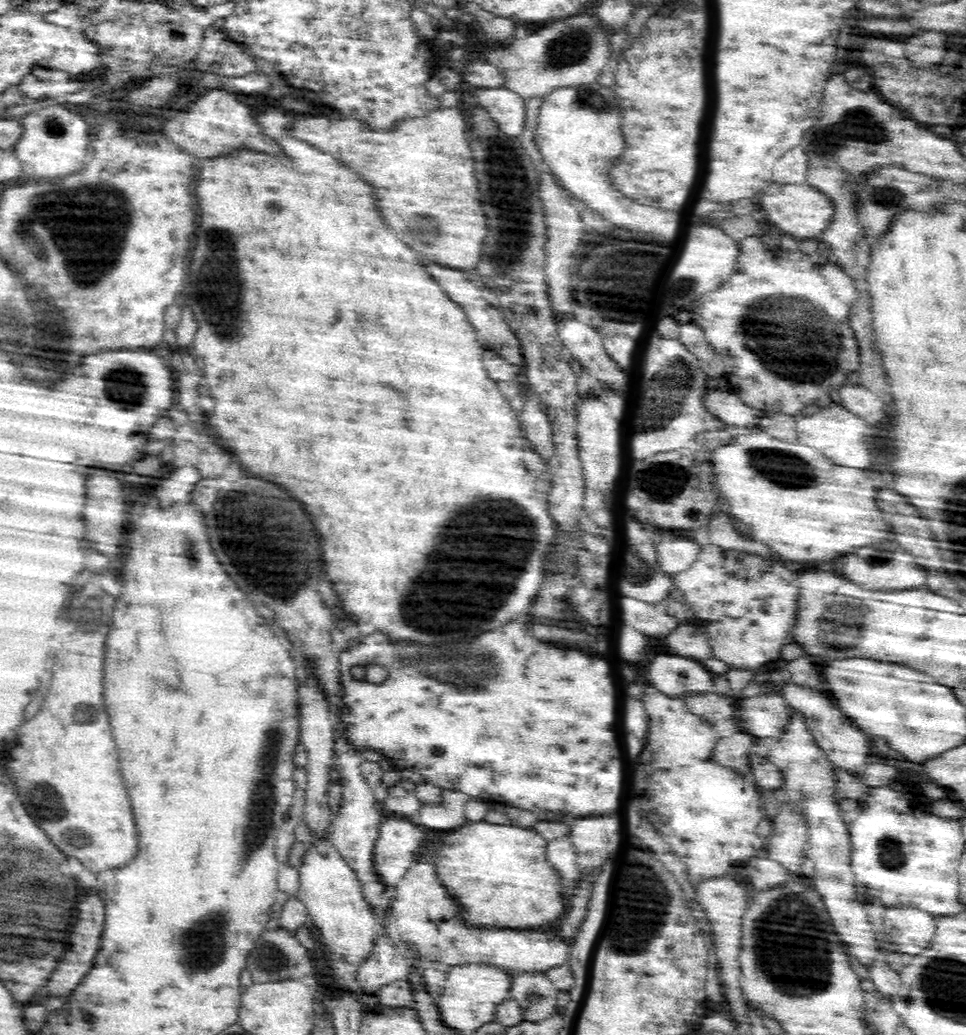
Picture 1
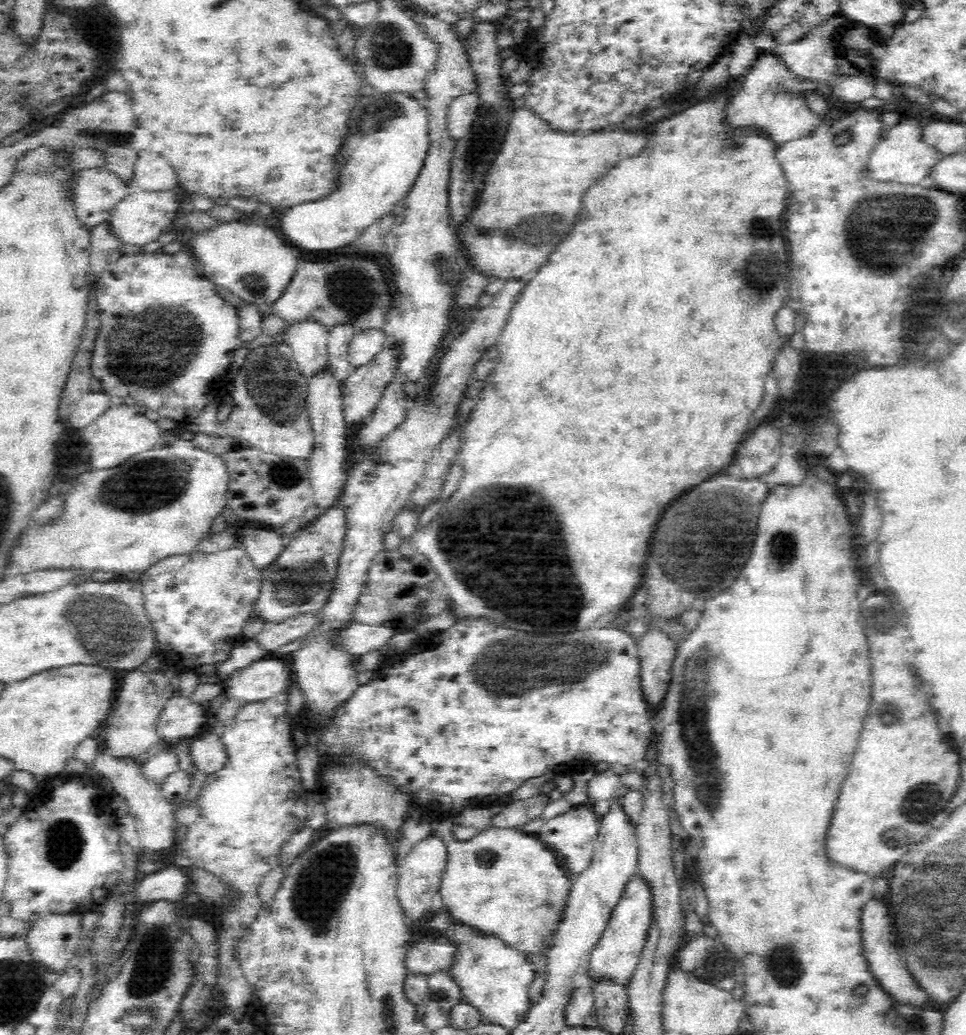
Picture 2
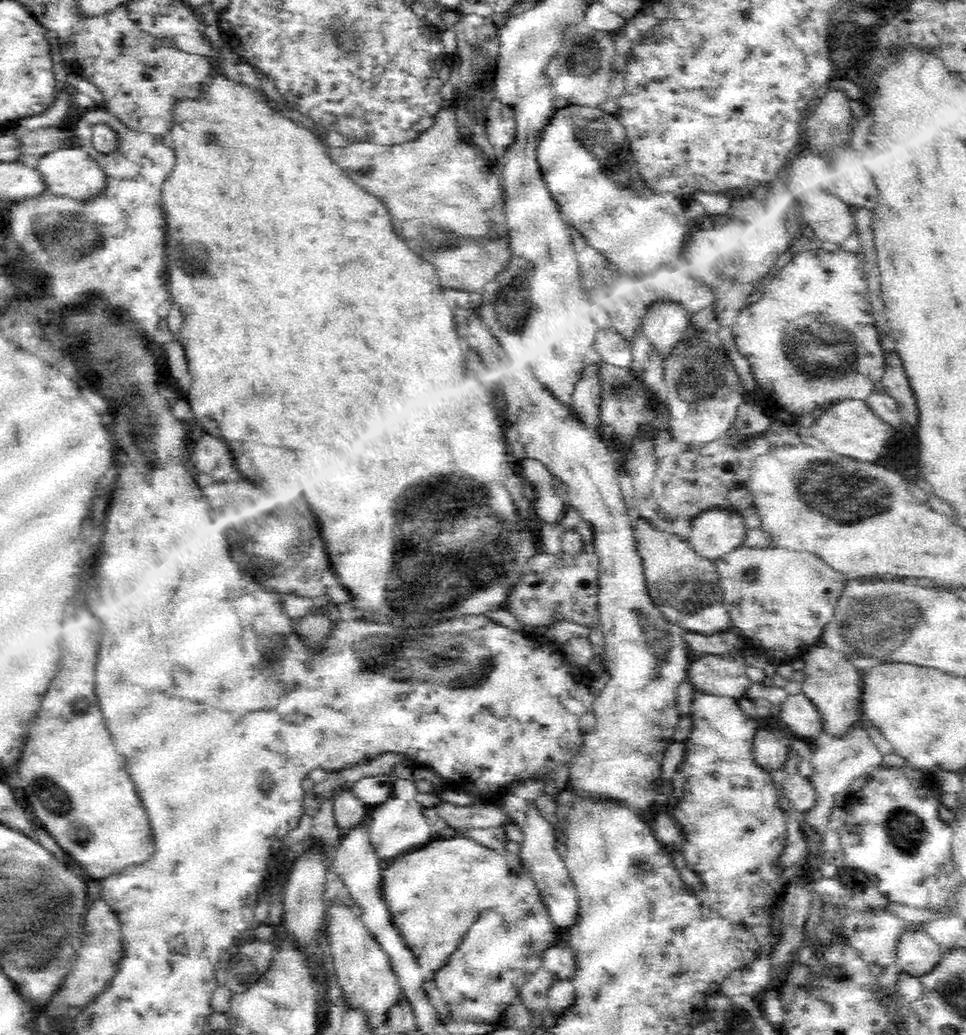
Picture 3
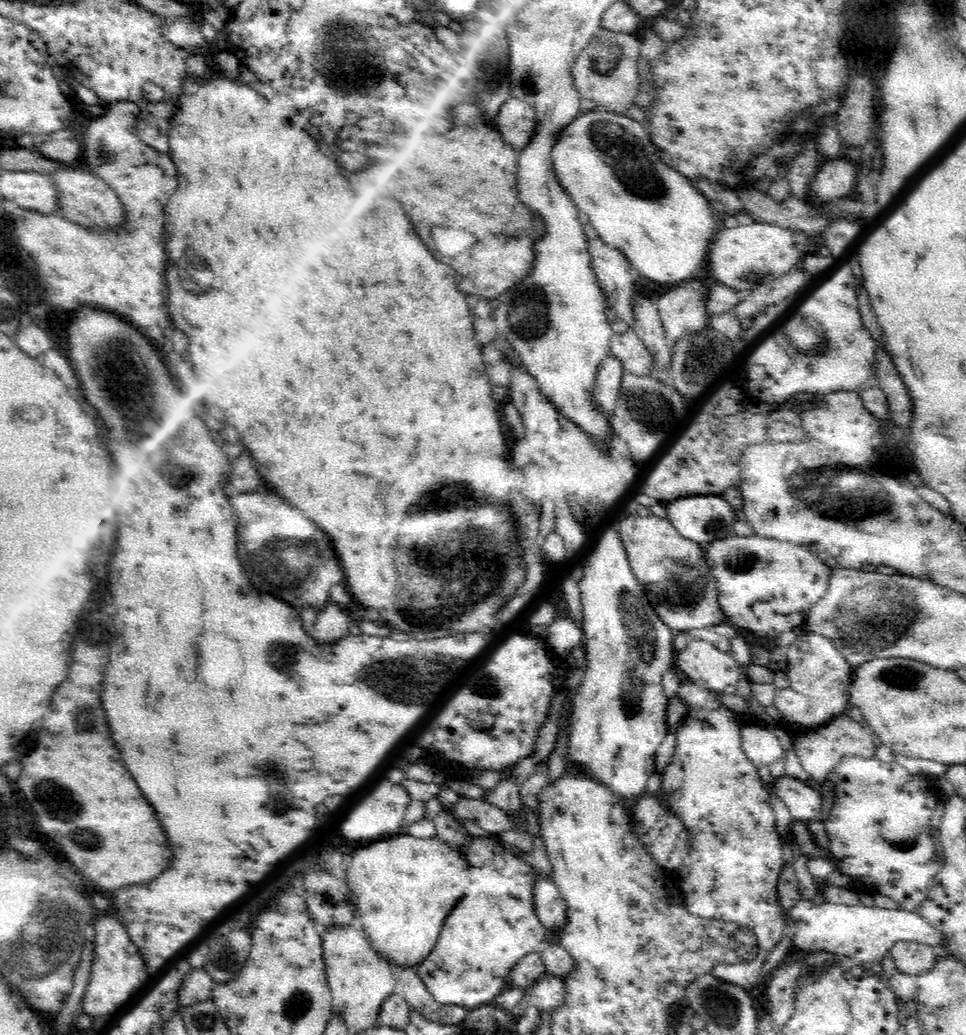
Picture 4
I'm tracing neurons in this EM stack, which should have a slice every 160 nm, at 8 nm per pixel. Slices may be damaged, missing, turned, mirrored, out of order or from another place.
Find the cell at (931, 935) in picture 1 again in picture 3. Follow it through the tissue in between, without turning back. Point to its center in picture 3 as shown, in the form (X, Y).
(916, 960)

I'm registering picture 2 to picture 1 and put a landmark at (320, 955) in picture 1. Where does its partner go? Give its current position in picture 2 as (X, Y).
(653, 954)

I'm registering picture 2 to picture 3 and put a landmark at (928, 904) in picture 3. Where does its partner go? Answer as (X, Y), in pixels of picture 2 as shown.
(43, 908)

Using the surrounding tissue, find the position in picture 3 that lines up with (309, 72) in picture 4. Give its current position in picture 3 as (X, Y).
(304, 66)

